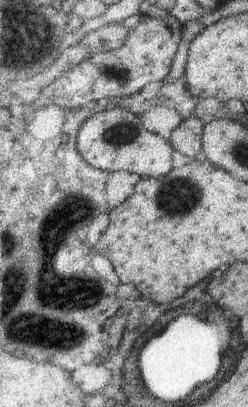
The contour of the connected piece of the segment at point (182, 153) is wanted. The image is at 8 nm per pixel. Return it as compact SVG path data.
M193 116L182 120L182 123L173 131L169 142L174 146L173 168L178 169L186 165L189 160L195 160L204 151L205 122Z

